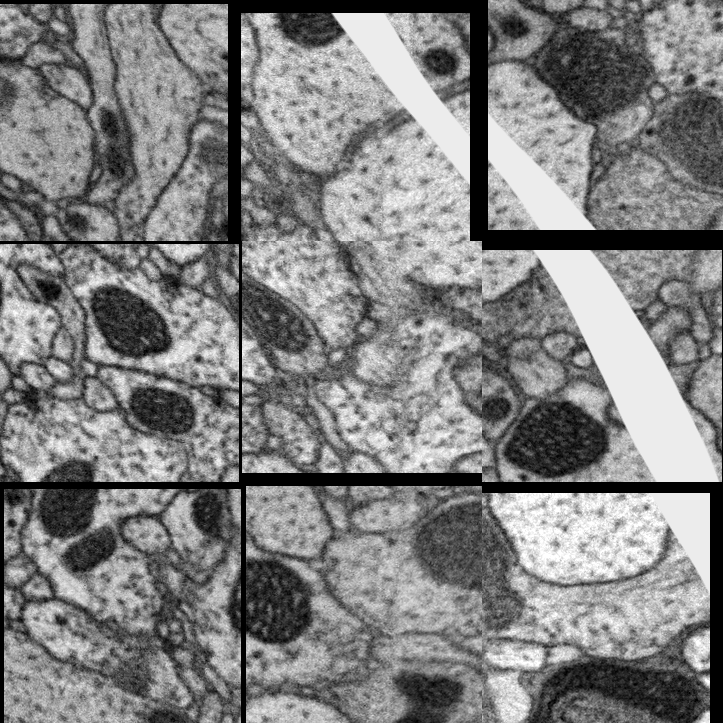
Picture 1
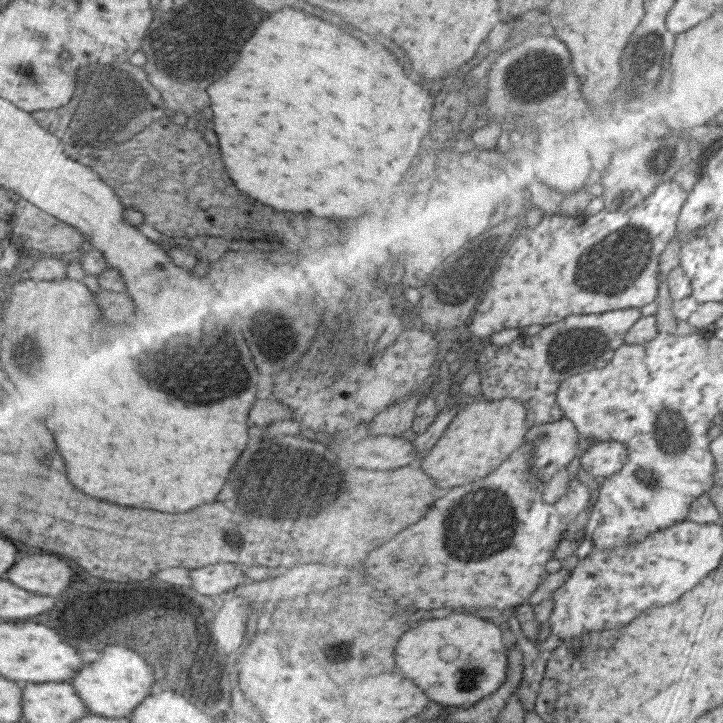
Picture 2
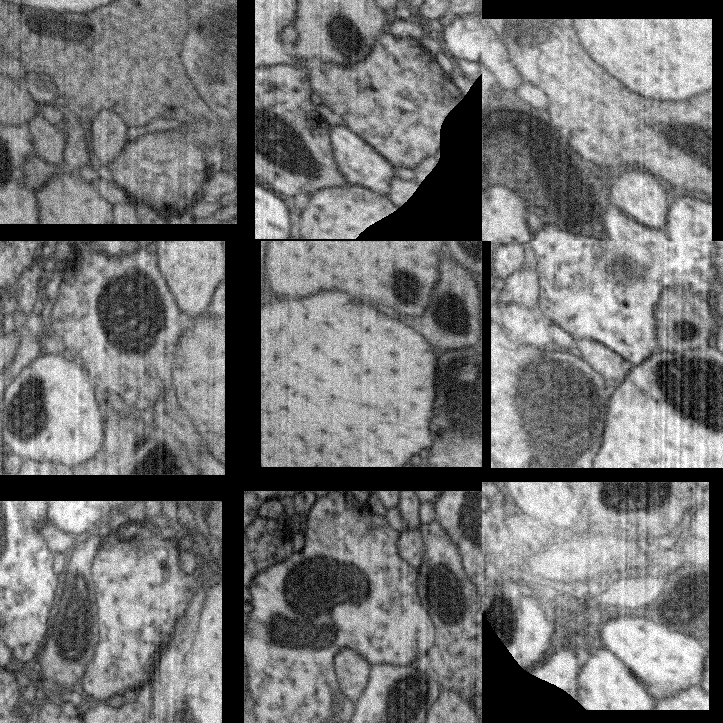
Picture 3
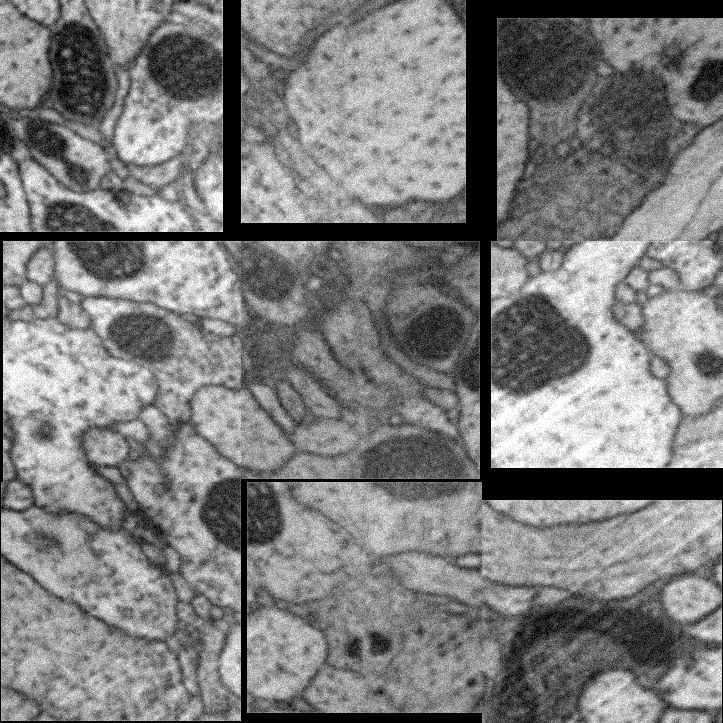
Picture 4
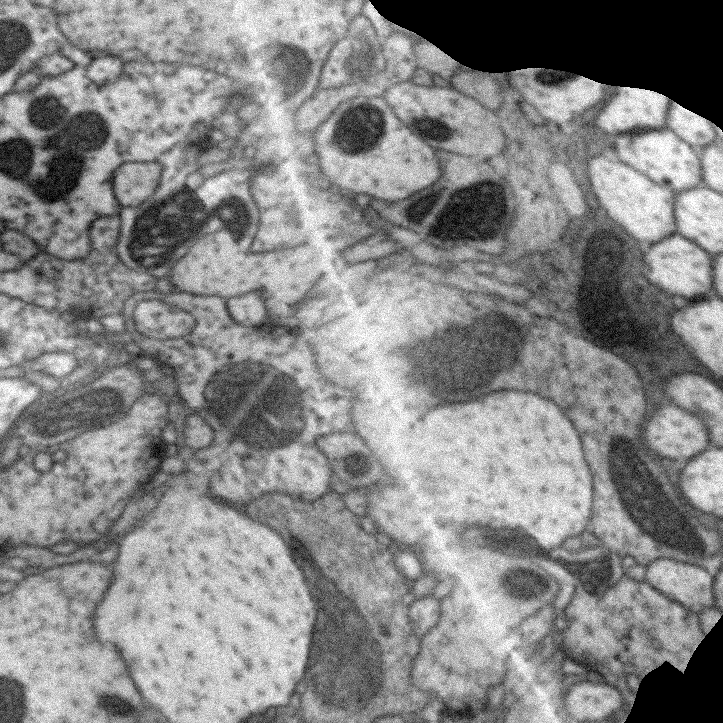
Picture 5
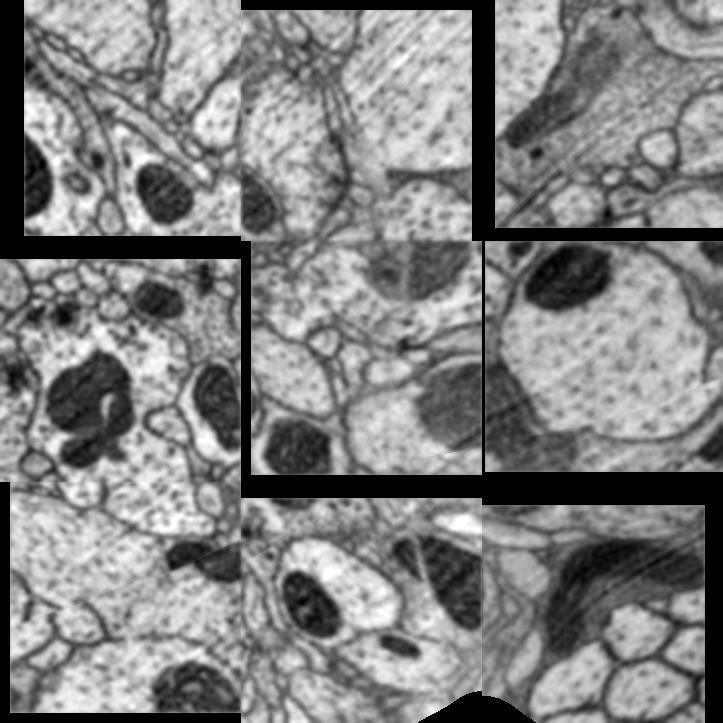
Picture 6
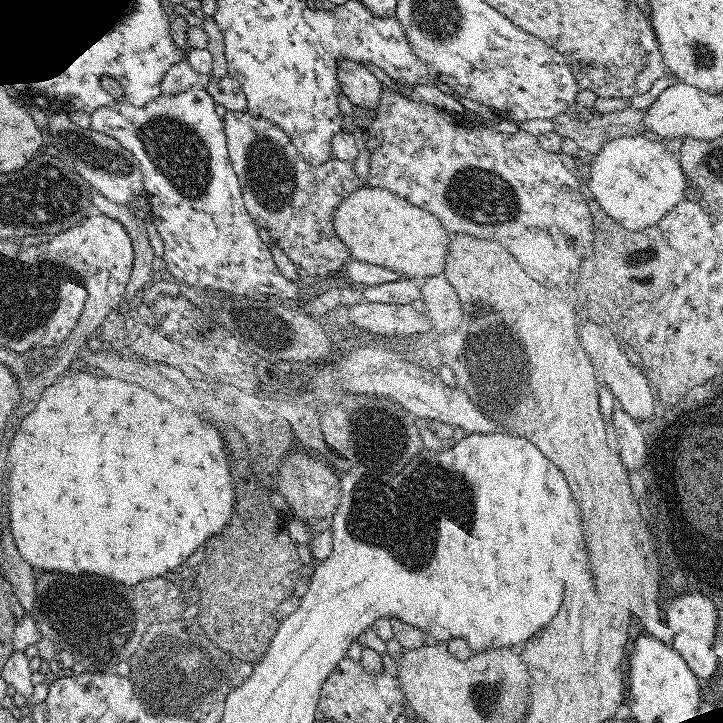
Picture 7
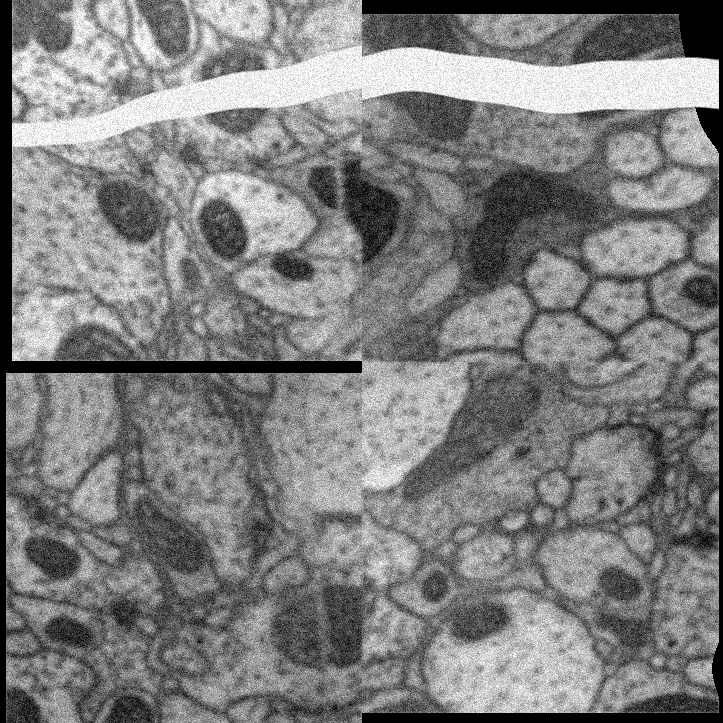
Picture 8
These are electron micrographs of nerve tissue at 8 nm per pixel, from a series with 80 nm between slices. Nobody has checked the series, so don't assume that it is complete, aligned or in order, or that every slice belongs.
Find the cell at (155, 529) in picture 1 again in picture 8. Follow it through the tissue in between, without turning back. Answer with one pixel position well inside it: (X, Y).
(109, 10)

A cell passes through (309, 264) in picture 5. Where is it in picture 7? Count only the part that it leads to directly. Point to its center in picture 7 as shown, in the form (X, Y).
(377, 226)

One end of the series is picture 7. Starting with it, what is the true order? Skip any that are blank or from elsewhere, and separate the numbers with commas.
7, 4, 2, 1, 3, 6, 8, 5

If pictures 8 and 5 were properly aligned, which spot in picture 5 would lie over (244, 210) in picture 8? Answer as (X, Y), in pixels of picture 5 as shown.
(372, 152)

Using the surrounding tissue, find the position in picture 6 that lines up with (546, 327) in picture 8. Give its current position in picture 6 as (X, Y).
(620, 676)

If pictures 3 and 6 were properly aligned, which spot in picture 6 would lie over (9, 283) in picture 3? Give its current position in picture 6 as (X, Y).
(198, 519)

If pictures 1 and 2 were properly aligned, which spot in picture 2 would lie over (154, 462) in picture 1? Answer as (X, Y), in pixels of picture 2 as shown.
(586, 397)

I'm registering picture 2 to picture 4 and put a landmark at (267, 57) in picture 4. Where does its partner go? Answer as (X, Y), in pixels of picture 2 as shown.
(449, 74)

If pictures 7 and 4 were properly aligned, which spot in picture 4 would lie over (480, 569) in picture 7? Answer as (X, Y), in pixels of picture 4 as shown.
(605, 410)

